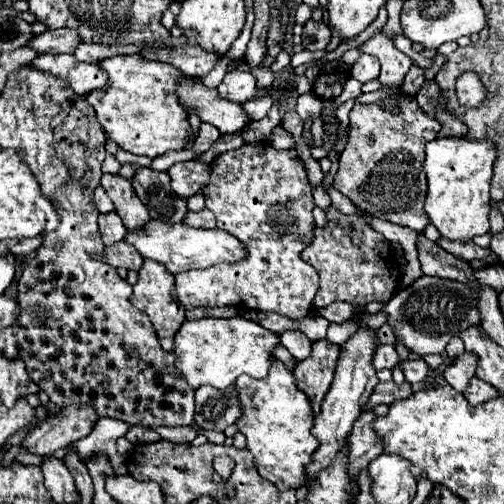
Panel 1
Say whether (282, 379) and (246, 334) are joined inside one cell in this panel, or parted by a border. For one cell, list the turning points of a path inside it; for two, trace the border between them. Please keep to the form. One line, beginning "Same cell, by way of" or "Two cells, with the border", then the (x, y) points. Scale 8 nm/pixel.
Two cells, with the border (233, 385), (233, 383), (241, 375), (248, 375), (255, 379), (265, 378), (268, 375), (271, 366), (269, 357), (273, 355)

